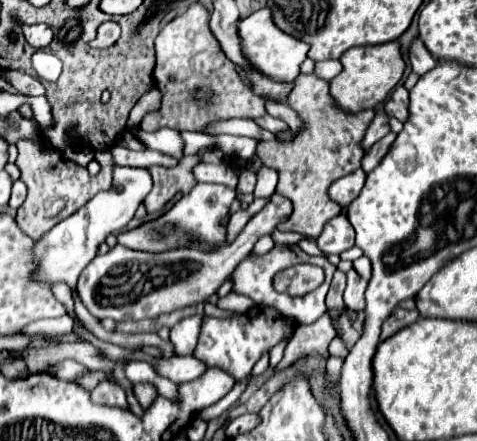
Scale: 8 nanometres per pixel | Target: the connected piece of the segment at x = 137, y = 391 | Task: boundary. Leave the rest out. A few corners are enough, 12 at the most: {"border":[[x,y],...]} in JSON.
{"border":[[134,383],[132,393],[148,409],[158,389],[152,383]]}

